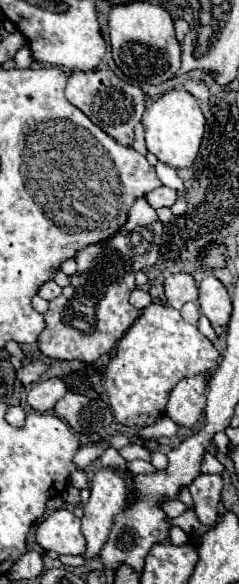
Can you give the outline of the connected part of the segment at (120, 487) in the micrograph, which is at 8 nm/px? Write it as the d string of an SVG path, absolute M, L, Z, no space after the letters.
M100 468L94 474L90 500L84 506L82 516L82 534L86 538L84 558L96 558L102 546L108 540L110 528L114 524L114 516L122 512L126 502L128 480L120 472L112 468Z

